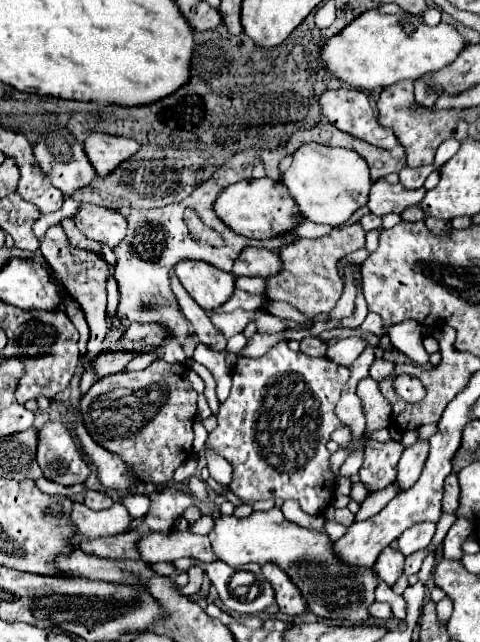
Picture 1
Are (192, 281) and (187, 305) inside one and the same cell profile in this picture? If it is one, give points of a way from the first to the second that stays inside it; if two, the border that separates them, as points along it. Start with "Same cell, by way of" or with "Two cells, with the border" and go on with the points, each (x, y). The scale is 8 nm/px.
Two cells, with the border (174, 268), (176, 276), (180, 279), (182, 286), (188, 291), (188, 294), (198, 303), (198, 306), (201, 306), (210, 314)

